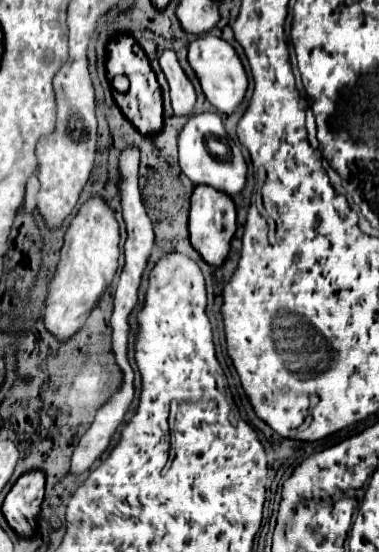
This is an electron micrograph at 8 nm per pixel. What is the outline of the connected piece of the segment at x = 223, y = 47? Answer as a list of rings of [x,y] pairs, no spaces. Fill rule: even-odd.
[[[216,35],[200,37],[200,39],[192,41],[188,47],[188,63],[194,69],[194,73],[198,75],[206,99],[220,113],[224,113],[224,115],[234,113],[236,107],[242,103],[246,89],[248,89],[248,75],[244,71],[244,65],[238,59],[234,47]]]

